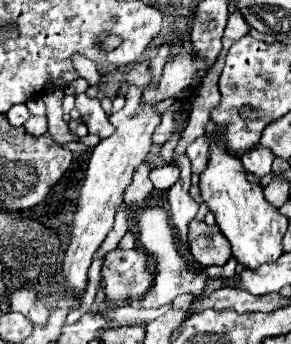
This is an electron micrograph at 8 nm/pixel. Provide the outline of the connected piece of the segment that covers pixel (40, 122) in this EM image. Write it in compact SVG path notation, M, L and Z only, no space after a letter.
M31 116L23 128L27 128L33 136L43 136L47 132L47 120L45 116Z

